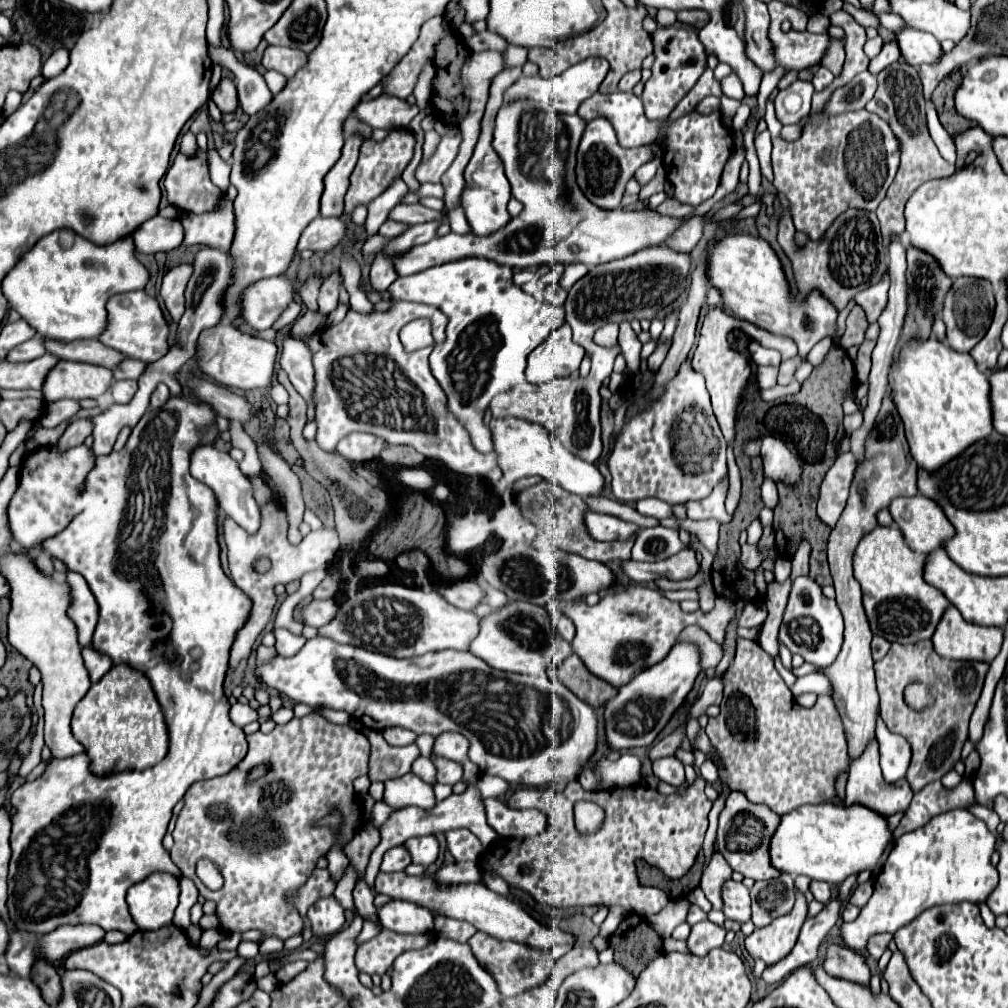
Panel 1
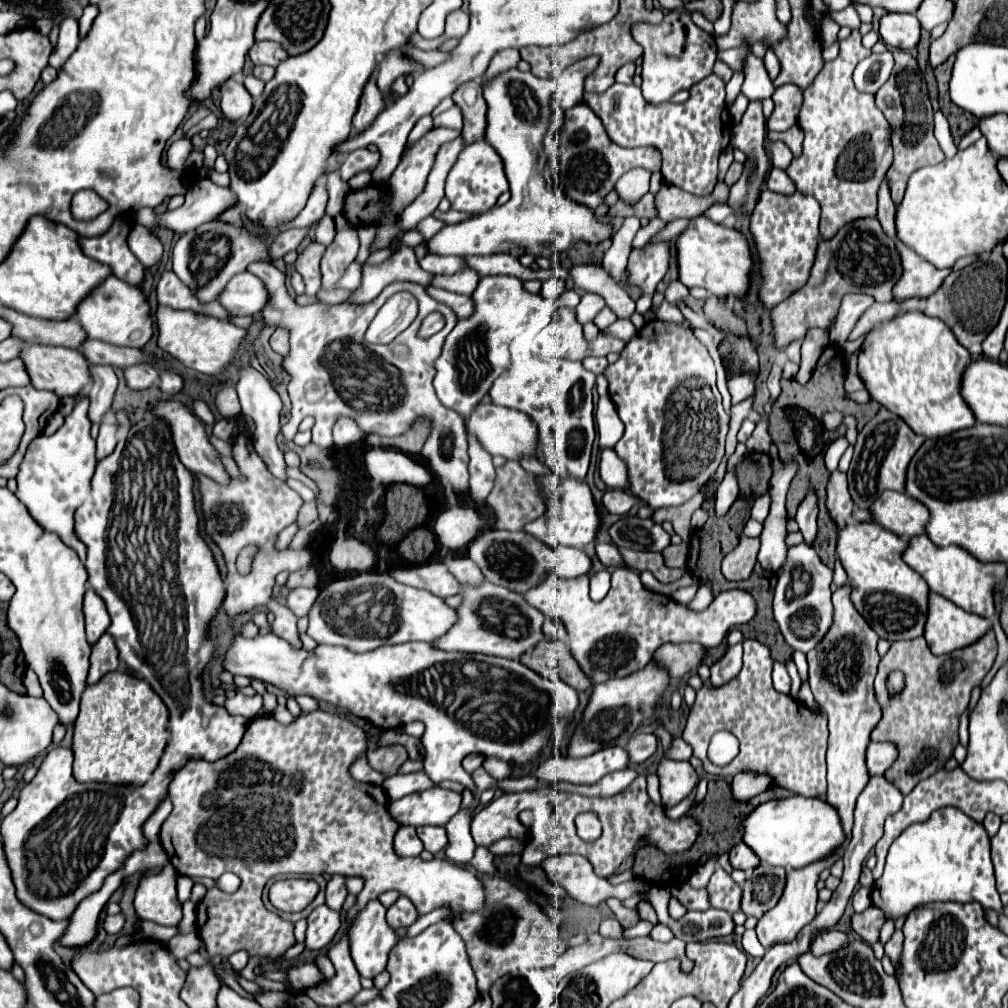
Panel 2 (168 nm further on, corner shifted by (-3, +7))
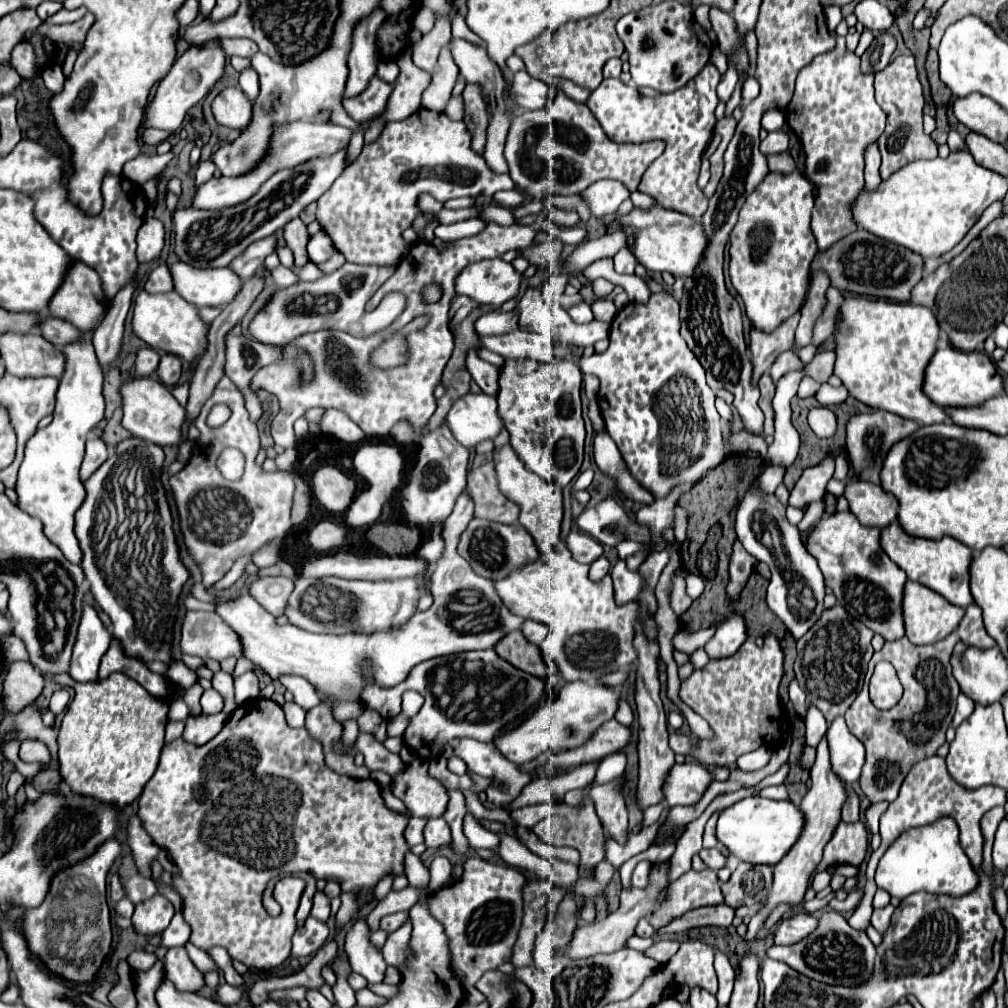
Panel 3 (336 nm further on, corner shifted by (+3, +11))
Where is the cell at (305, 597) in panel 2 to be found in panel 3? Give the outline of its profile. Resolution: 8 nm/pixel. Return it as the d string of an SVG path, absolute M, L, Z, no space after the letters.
M260 576L248 582L248 594L274 616L284 614L290 590L292 590L292 580L284 576Z

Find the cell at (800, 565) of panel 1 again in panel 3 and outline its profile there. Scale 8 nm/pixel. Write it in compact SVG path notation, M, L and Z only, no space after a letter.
M826 458L826 462L820 462L818 466L808 468L800 476L796 486L792 488L788 504L796 506L796 508L802 508L810 502L822 500L824 498L824 488L828 484L828 480L832 478L832 474L834 474L834 460L832 458Z

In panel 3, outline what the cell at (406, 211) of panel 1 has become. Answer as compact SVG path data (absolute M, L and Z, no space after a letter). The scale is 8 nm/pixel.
M496 204L484 206L484 210L482 210L482 220L494 220L494 222L498 222L498 224L502 224L502 226L510 226L510 224L516 222L508 208L502 208L502 206L496 206Z

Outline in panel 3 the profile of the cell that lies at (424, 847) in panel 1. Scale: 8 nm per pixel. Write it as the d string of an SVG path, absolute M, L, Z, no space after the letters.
M432 818L428 820L426 824L426 830L424 830L424 844L430 846L430 848L440 848L440 846L446 846L452 842L452 836L450 836L450 826L446 824L444 818Z

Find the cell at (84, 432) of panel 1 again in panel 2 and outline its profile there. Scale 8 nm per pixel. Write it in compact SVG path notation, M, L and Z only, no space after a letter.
M90 366L90 374L92 374L92 386L90 386L90 408L88 408L88 418L90 422L98 424L102 420L102 416L110 410L116 386L118 386L118 378L114 374L112 366Z

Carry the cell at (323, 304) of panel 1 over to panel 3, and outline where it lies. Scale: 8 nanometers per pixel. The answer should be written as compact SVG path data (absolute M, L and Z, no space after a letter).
M320 230L316 236L312 236L310 238L310 242L308 242L308 258L310 258L310 262L326 262L336 250L334 250L334 246L332 246L332 242L330 242L330 238Z

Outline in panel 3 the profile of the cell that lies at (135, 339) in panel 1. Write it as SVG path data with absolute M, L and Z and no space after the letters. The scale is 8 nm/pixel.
M74 260L66 270L60 288L54 292L54 298L50 298L48 312L56 318L70 322L78 330L94 330L102 320L104 310L106 306L102 306L102 288L100 288L98 276L94 274L94 270L90 270L90 266Z

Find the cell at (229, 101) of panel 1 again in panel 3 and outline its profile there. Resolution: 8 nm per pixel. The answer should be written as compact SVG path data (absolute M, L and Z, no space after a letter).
M226 88L212 104L214 116L222 126L232 130L244 130L252 120L252 104L240 88Z

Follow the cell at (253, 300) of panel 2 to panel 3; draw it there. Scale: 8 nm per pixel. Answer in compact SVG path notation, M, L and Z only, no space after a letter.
M186 262L168 266L174 290L194 306L226 306L242 288L242 280L228 268L194 268Z

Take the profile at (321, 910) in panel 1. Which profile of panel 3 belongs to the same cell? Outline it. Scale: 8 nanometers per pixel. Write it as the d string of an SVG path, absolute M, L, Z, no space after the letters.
M308 916L306 924L292 938L292 956L302 958L316 954L316 950L320 950L328 940L328 932L330 930L324 922L318 922L316 918Z

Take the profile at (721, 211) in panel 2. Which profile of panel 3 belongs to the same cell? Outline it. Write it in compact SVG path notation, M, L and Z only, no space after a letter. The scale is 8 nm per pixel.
M708 62L696 78L670 94L658 94L654 98L648 98L620 80L602 80L602 84L588 98L590 110L612 140L630 143L646 142L652 138L666 140L664 154L654 160L652 166L648 166L648 170L642 174L638 192L652 196L654 202L662 208L688 214L694 220L698 220L706 212L708 202L708 198L696 186L696 178L700 170L702 150L712 138L712 130L716 124L714 110L718 106L718 82L720 72L712 62Z

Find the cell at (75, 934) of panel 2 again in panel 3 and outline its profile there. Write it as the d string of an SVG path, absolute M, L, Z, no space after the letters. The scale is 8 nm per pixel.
M108 840L102 842L90 858L84 858L76 864L70 864L56 872L50 880L50 890L44 898L44 902L34 908L26 910L20 920L20 934L26 938L26 944L32 954L36 954L44 966L56 974L62 976L64 980L70 980L74 984L92 984L96 980L98 970L102 968L106 956L112 950L112 926L110 926L110 910L106 904L106 874L112 868L112 864L118 860L122 854L122 846L118 840Z

